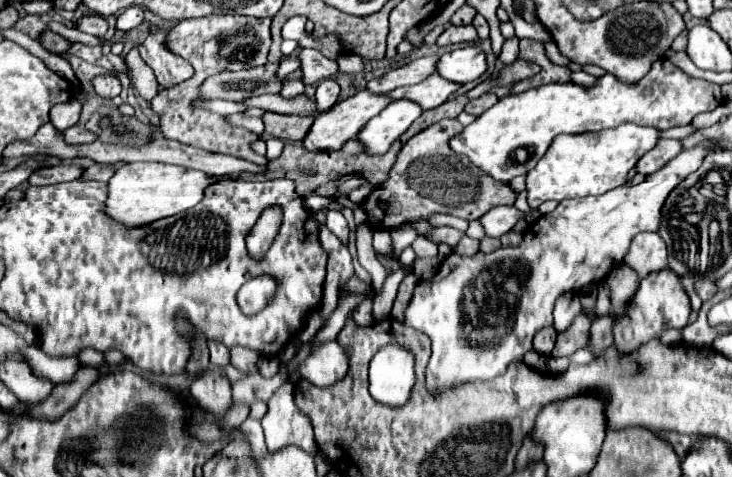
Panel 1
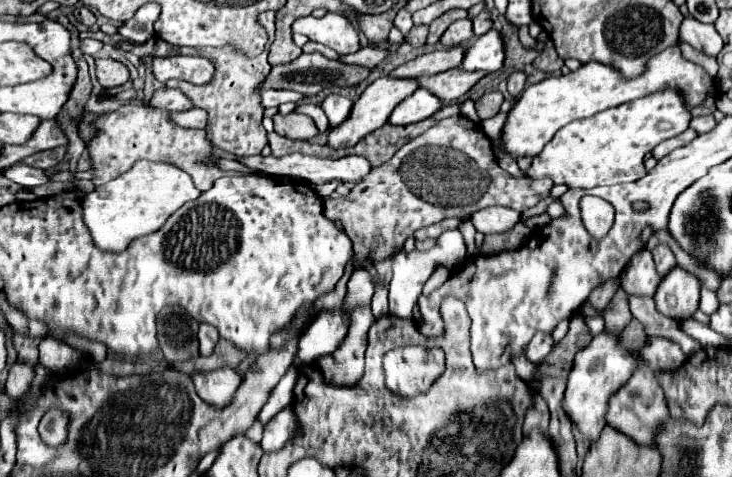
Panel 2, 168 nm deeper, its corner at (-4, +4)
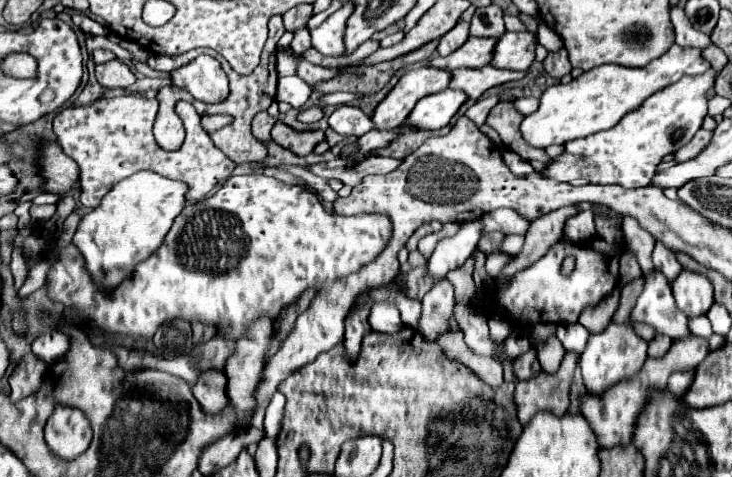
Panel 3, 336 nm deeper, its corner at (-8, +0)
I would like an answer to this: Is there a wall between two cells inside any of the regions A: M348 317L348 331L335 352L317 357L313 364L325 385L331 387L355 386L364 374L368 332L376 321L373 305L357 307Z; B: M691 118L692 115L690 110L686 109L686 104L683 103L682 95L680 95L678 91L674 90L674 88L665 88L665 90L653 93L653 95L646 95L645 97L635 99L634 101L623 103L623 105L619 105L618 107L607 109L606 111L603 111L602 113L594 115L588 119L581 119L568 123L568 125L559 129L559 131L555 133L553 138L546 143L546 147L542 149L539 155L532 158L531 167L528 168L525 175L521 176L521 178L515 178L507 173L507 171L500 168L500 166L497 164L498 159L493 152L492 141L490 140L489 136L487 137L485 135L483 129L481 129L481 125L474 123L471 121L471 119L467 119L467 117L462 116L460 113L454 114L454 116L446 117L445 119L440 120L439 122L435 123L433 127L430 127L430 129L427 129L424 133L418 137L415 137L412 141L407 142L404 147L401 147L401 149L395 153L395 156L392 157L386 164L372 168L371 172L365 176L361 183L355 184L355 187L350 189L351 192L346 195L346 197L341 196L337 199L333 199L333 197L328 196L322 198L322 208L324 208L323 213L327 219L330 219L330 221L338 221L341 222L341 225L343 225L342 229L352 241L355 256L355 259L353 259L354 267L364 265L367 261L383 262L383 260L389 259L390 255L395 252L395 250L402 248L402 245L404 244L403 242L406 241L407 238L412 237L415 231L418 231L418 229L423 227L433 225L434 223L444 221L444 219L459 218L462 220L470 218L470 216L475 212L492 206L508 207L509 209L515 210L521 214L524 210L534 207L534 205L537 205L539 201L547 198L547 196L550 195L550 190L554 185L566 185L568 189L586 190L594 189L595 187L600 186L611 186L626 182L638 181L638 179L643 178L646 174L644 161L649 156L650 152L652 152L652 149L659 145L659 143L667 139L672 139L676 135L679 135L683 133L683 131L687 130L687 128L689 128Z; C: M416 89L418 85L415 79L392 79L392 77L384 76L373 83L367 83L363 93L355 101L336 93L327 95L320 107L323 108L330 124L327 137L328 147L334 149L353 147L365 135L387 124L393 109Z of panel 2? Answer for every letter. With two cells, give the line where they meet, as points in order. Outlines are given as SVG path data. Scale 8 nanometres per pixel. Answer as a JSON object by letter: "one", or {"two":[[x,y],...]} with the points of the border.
{"A":"one","B":{"two":[[525,175],[530,178],[547,177],[554,184]]},"C":{"two":[[354,101],[347,116],[336,126],[330,127]]}}

